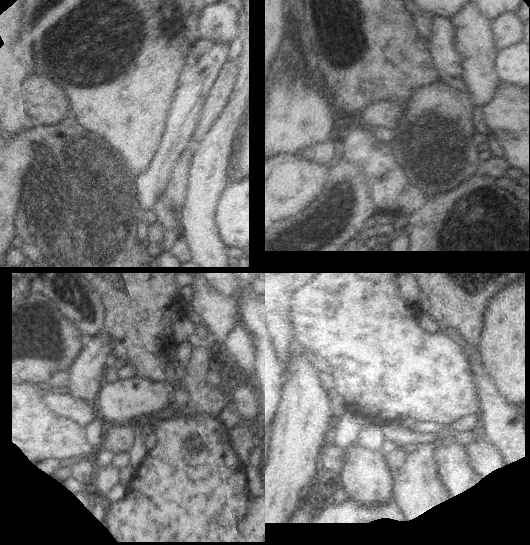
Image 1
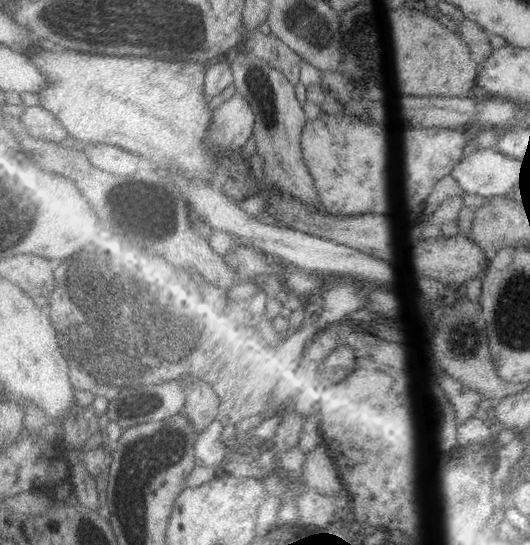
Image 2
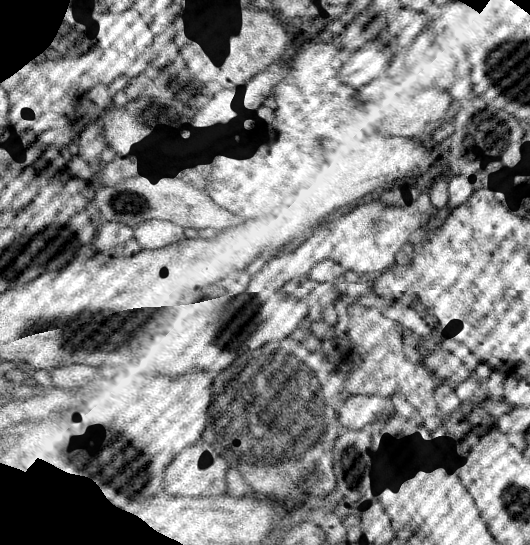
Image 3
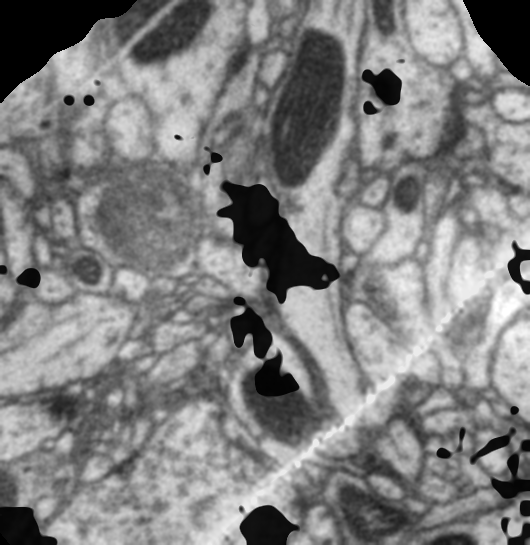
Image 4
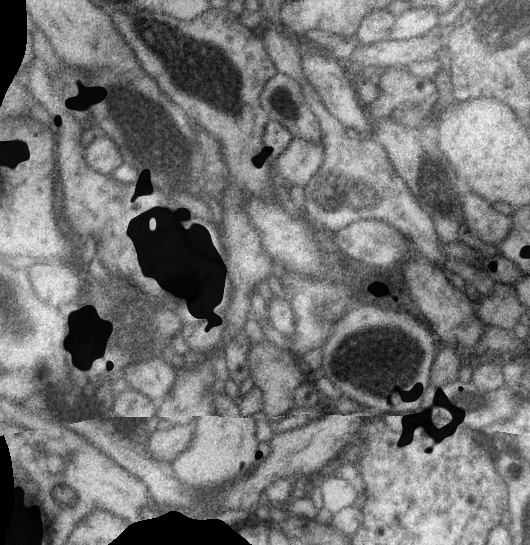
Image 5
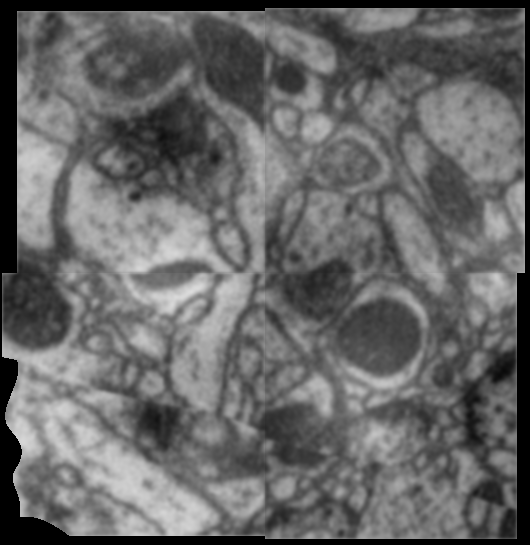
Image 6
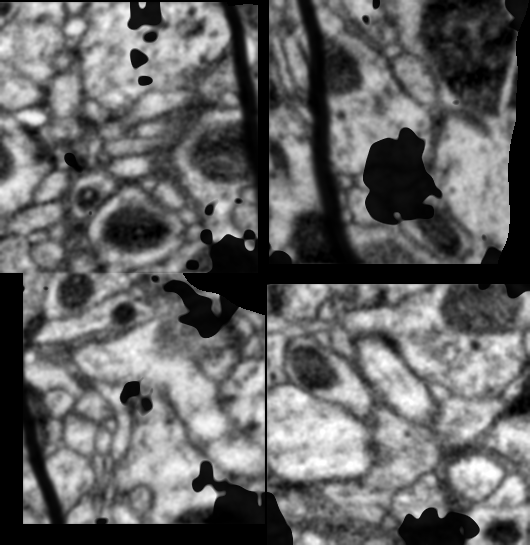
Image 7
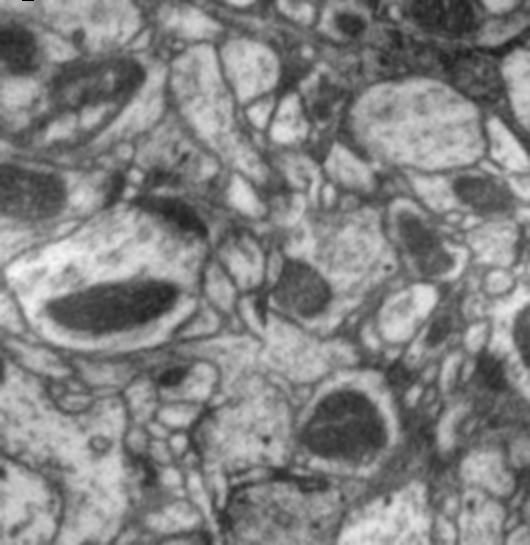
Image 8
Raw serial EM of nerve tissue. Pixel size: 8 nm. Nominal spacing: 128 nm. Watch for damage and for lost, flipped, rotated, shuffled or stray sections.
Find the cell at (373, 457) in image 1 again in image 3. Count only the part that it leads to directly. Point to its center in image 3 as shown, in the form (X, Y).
(413, 116)

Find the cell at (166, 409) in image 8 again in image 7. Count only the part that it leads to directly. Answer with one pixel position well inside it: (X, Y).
(77, 433)

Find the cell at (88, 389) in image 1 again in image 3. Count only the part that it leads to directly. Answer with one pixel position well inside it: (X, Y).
(355, 413)

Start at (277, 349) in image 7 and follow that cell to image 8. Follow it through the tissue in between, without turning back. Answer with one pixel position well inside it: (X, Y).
(528, 189)

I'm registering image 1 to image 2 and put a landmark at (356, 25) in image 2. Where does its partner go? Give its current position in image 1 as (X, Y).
(473, 208)

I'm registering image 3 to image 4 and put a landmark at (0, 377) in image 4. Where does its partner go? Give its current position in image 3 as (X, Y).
(457, 524)

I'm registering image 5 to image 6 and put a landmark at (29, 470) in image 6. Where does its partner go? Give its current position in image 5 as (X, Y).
(31, 491)

